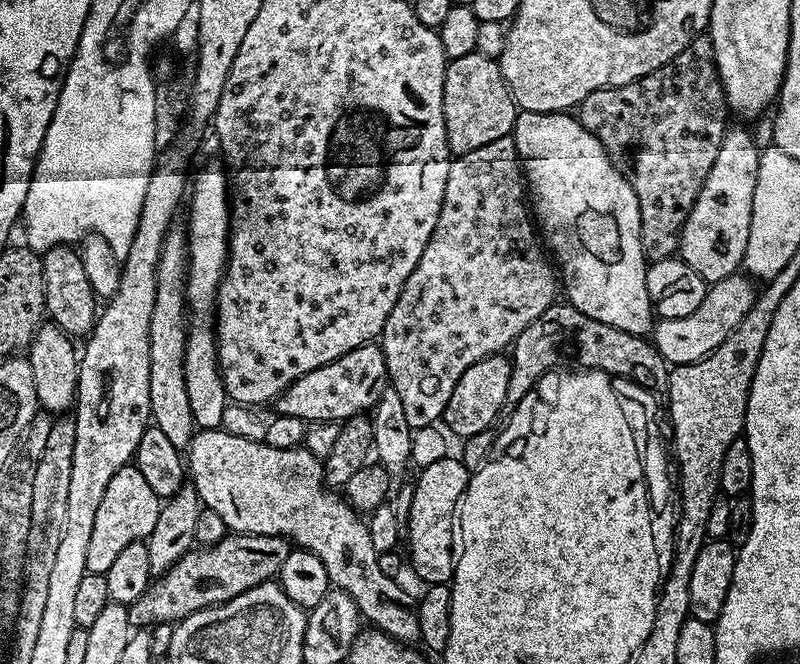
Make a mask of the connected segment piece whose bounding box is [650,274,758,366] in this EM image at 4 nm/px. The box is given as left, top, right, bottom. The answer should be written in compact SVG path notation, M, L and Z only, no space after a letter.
M737 274L722 278L709 287L706 298L702 298L702 306L698 306L694 314L673 320L657 319L650 339L669 365L698 362L704 356L709 356L718 346L722 346L726 338L730 338L738 322L742 322L742 318L750 314L750 306L754 306L757 295L757 285L747 275Z

